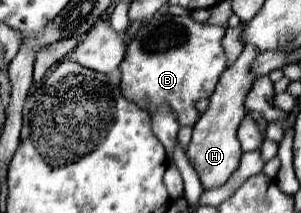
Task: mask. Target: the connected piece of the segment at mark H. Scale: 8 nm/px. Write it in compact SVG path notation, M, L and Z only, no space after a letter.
M253 45L243 47L237 61L221 73L215 93L209 99L209 103L211 103L209 109L201 115L201 119L197 121L197 127L193 127L193 139L189 143L187 157L193 163L205 189L223 185L239 165L243 151L241 151L241 145L237 139L237 129L239 129L239 123L243 121L243 117L247 115L245 97L247 97L249 89L253 87L253 81L257 79L257 77L253 77L251 69L249 69L251 61L255 61L257 55L259 53L257 53L257 49L253 49Z

